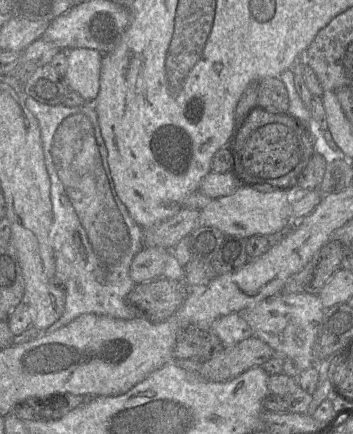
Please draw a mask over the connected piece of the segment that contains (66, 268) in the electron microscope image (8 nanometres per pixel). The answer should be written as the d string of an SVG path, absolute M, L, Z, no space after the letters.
M26 95L25 104L39 123L45 165L50 178L53 220L49 243L55 258L55 279L65 291L63 315L44 331L44 335L66 326L82 314L96 314L116 319L136 318L126 298L135 287L130 267L135 255L144 248L143 228L129 214L119 199L107 161L98 115L92 103L82 106L47 105Z

